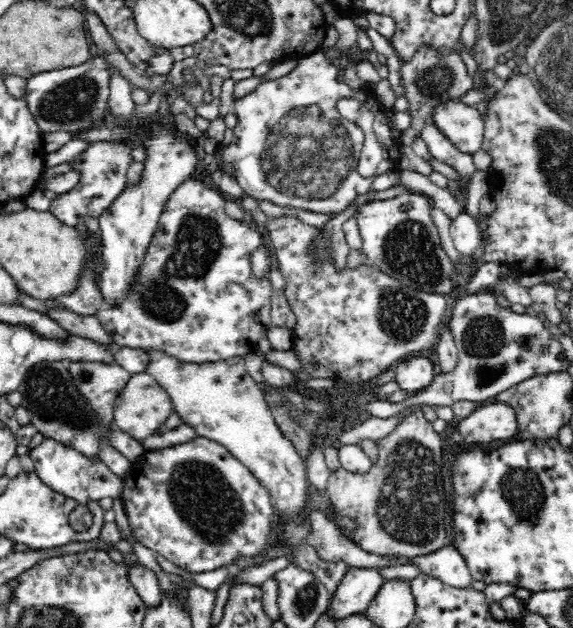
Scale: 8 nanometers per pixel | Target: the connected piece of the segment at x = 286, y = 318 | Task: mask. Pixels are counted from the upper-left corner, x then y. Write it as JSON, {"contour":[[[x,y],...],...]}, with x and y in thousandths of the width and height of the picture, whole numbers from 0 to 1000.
{"contour":[[[475,424],[469,430],[468,446],[475,454],[473,482],[471,482],[471,511],[473,518],[482,521],[499,521],[511,525],[515,521],[515,500],[504,487],[497,473],[497,443],[487,433],[487,428]]]}

